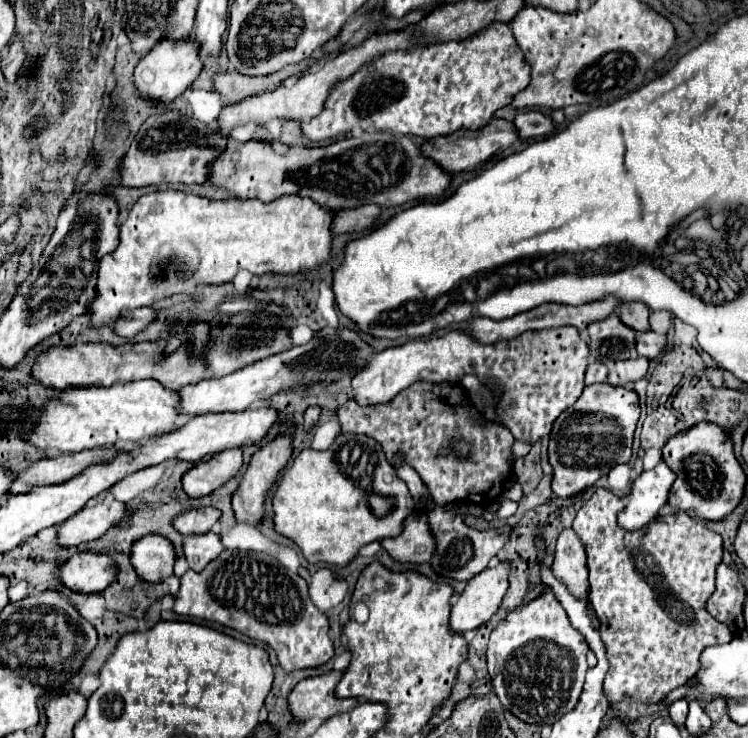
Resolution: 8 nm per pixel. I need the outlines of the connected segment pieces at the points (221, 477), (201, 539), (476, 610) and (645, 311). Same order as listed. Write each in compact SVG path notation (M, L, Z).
M231 449L213 455L209 461L199 461L181 479L183 491L189 497L205 497L227 483L243 465L241 449Z
M203 533L203 535L189 535L183 539L183 555L193 571L203 571L205 565L215 559L223 551L221 537L215 533Z
M499 563L493 569L481 571L473 577L457 603L451 607L449 627L453 633L465 633L487 623L497 611L503 595L507 593L509 565Z
M621 303L619 305L619 311L617 311L617 317L631 329L643 333L649 329L649 307L643 305L643 303Z

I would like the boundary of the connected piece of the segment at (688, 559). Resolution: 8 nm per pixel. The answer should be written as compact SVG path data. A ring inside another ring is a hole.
M595 489L595 493L591 495L589 501L585 501L585 505L577 511L577 517L573 521L573 529L575 533L579 535L579 539L583 541L585 545L585 551L587 551L587 569L589 569L589 603L593 605L595 613L597 613L597 619L599 619L599 633L601 633L601 641L605 645L605 651L607 651L607 661L609 661L609 671L605 675L605 683L603 683L603 693L609 701L621 701L625 697L631 697L635 701L641 701L641 703L659 703L669 691L685 685L689 681L689 677L695 677L695 673L699 671L699 653L709 647L709 645L721 645L721 643L727 643L731 641L731 629L723 623L719 623L715 617L711 617L705 609L705 603L707 599L711 597L711 593L715 591L715 569L717 565L721 563L721 557L723 557L723 541L721 541L721 535L717 535L715 531L707 529L703 523L691 519L687 513L671 513L671 515L665 515L661 519L655 519L651 521L651 525L639 529L639 531L627 531L627 529L621 529L617 525L617 515L619 511L623 509L625 501L617 495L613 495L611 491L607 489Z

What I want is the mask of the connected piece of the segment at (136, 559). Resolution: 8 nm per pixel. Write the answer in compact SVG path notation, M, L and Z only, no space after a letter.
M151 535L141 537L131 547L131 565L139 577L147 583L159 583L165 581L169 575L173 575L175 565L175 551L169 539Z

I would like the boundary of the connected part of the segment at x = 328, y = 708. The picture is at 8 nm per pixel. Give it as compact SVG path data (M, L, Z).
M329 671L319 677L301 681L289 695L289 711L297 721L311 717L329 719L337 713L345 713L357 707L357 699L337 699L335 687L341 679L339 671Z

